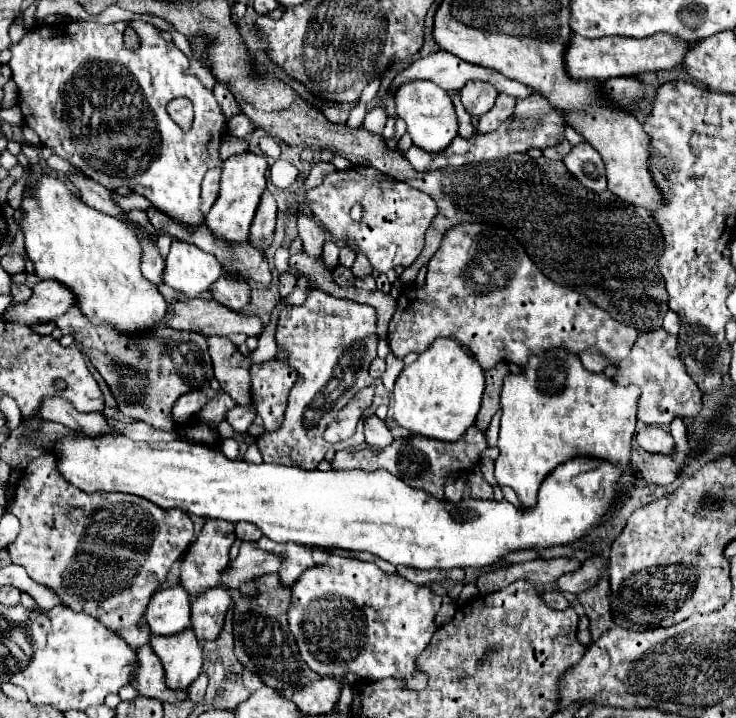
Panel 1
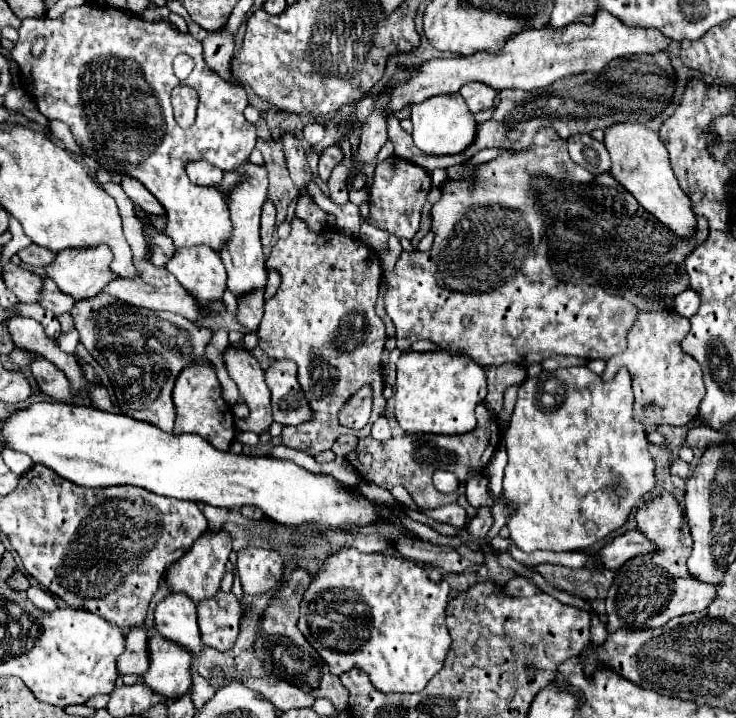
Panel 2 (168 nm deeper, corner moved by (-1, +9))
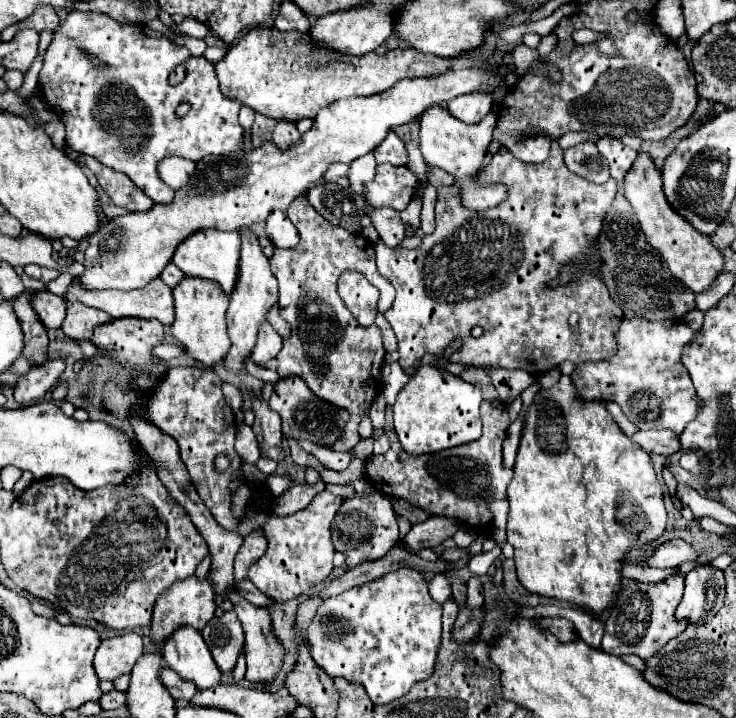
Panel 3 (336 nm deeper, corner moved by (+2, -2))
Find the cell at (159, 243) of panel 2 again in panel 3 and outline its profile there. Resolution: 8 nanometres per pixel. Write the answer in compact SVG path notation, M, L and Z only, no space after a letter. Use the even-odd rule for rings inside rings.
M170 262L170 266L164 268L164 272L162 272L160 278L162 278L170 288L176 288L176 284L184 278L184 274L180 272L180 268L176 268L176 266Z

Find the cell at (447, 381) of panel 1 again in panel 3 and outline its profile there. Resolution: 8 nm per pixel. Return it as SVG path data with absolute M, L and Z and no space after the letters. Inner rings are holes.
M422 364L412 380L400 390L394 404L394 428L404 452L422 456L478 440L482 434L480 404L482 392L478 386L464 382L460 376Z

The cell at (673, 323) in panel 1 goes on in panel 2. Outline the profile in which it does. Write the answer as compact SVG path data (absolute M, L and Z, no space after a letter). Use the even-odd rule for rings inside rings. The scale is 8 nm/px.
M689 289L683 291L673 299L673 309L683 317L691 317L699 309L699 295Z

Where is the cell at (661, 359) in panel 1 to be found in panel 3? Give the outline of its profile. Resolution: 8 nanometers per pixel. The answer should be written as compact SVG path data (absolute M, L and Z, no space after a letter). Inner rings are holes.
M624 318L616 330L616 344L618 350L612 358L600 360L600 362L580 362L576 364L574 374L570 376L578 394L586 400L612 400L616 402L624 416L638 426L638 430L672 430L676 436L680 436L688 422L692 422L700 412L700 402L694 402L696 390L692 388L692 380L688 376L688 370L684 368L680 356L684 348L698 336L696 330L686 326L684 322L650 322L644 318Z

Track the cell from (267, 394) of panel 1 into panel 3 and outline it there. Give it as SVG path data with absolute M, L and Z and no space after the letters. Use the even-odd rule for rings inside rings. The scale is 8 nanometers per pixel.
M284 378L276 384L274 394L270 398L270 408L276 410L282 416L282 432L286 438L294 438L294 440L302 440L304 432L336 432L342 430L344 424L348 422L348 412L344 408L338 408L322 398L318 398L316 394L310 392L310 388L306 386L306 382L302 378Z

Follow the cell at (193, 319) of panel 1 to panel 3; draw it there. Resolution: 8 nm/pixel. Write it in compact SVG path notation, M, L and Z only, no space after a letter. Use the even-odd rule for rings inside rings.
M72 280L72 284L68 286L68 292L64 296L70 302L82 302L86 306L104 310L108 314L112 314L114 318L122 318L122 316L132 316L132 318L156 318L160 320L164 326L172 324L172 316L174 316L174 300L172 300L172 290L160 280L152 280L148 286L138 288L138 290L130 290L130 292L122 292L122 290L86 290L80 286L78 280Z

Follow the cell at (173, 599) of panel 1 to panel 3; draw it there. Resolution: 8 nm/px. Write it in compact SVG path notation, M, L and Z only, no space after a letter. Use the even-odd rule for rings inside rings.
M178 628L164 644L162 656L172 670L176 670L186 682L196 684L200 690L214 688L222 682L220 668L202 640L202 634L194 628Z

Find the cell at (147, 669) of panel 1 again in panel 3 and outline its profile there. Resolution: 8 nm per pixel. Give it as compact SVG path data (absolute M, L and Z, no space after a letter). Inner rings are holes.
M136 632L124 636L106 638L94 656L94 670L100 680L116 680L122 674L130 674L136 658L142 656L142 638Z

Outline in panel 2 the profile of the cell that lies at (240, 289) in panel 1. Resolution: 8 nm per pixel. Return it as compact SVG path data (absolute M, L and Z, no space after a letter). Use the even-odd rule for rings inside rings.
M255 289L237 297L237 321L245 329L257 331L261 317L263 317L263 289Z

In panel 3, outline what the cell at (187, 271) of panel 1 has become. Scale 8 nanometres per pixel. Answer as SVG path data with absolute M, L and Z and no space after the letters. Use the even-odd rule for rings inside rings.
M186 276L174 290L174 306L176 306L176 318L170 326L170 332L186 350L186 354L204 364L206 368L212 368L214 364L224 360L224 356L230 350L230 338L224 318L228 300L220 296L220 290L212 288L208 280L192 280Z

